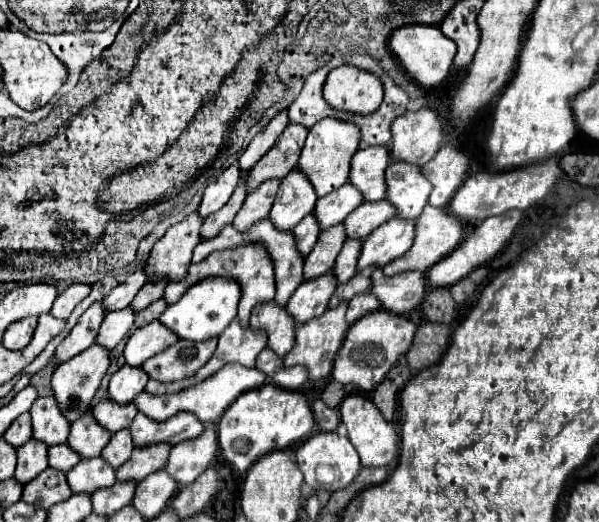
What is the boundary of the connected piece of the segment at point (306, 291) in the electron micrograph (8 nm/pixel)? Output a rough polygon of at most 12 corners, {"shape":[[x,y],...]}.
{"shape":[[331,273],[305,281],[285,309],[303,325],[327,311],[337,281]]}

